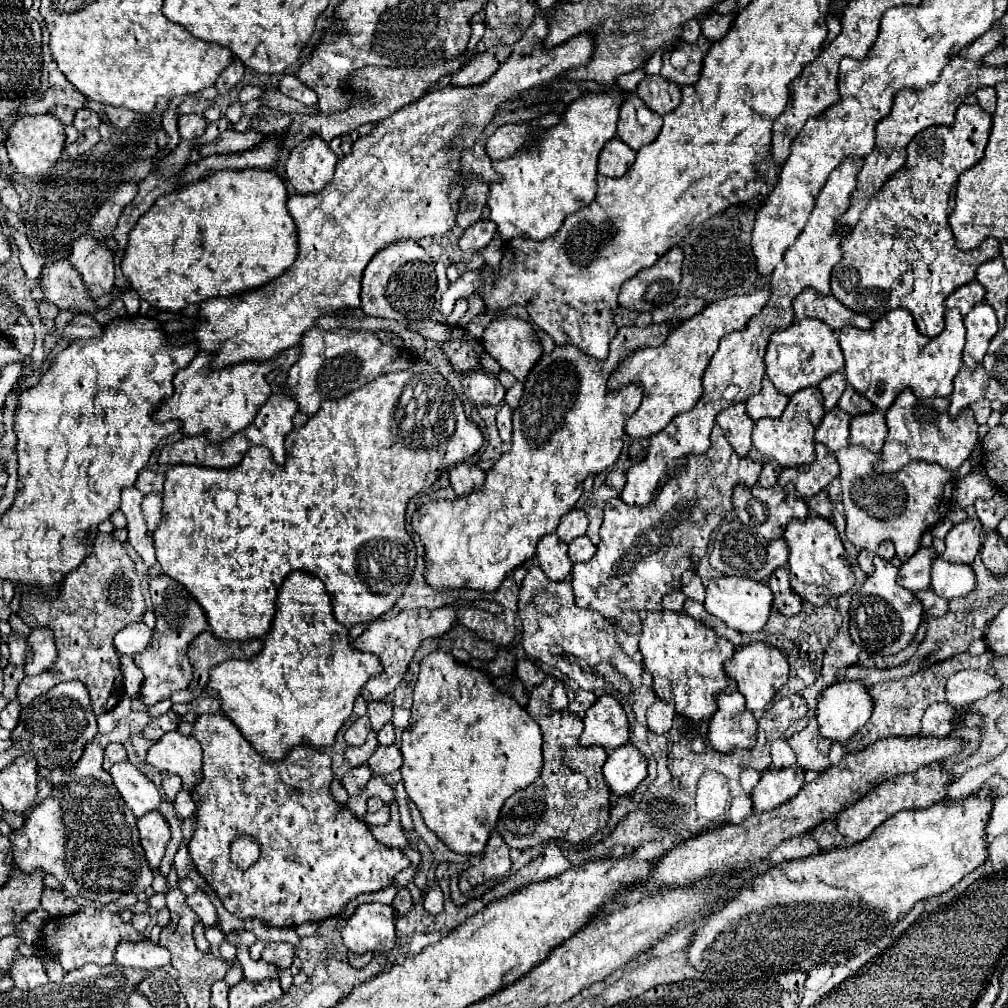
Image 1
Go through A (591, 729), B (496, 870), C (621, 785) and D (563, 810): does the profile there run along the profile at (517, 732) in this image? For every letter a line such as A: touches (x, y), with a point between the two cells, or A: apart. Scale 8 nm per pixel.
A: apart
B: touches (485, 844)
C: apart
D: touches (541, 768)

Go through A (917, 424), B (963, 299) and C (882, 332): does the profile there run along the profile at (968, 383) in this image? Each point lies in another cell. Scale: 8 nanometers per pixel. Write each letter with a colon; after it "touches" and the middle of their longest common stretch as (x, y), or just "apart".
A: touches (959, 410)
B: apart
C: touches (953, 380)

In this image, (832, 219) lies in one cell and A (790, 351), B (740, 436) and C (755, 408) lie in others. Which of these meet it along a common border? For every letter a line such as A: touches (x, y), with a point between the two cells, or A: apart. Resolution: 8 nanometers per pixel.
A: touches (768, 343)
B: touches (725, 409)
C: touches (757, 392)

